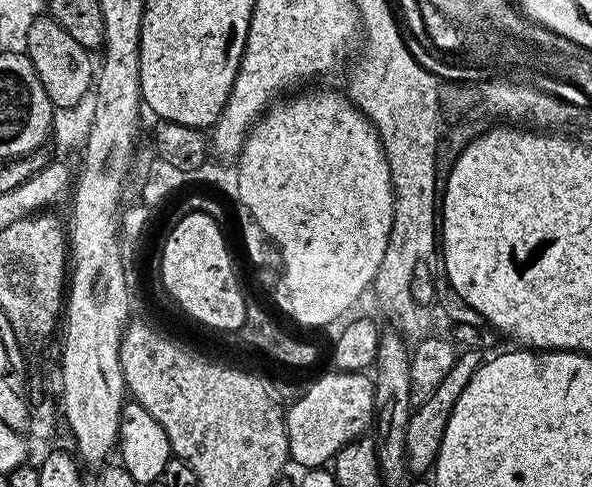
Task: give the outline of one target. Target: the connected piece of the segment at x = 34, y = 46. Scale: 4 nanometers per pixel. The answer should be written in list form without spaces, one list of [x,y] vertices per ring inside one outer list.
[[[36,16],[27,33],[27,56],[34,64],[34,72],[38,72],[38,80],[42,80],[42,88],[46,88],[46,96],[52,101],[57,111],[69,112],[74,109],[83,97],[94,86],[93,55],[78,40],[74,40],[50,16]]]

